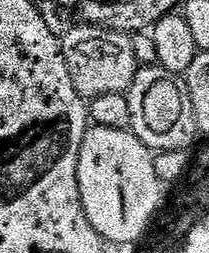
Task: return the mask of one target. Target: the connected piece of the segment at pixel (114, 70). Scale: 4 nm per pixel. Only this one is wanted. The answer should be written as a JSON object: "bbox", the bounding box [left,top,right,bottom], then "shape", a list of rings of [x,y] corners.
{"bbox":[60,22,138,98],"shape":[[[83,22],[77,25],[77,28],[72,28],[68,33],[60,36],[60,49],[66,62],[66,70],[70,70],[70,78],[74,82],[76,91],[84,98],[93,98],[111,92],[127,93],[128,87],[136,76],[138,61],[136,61],[136,52],[132,49],[131,42],[124,37],[125,33],[115,28],[102,28]]]}

